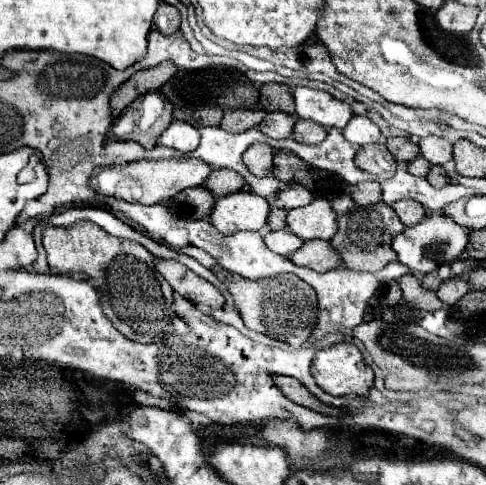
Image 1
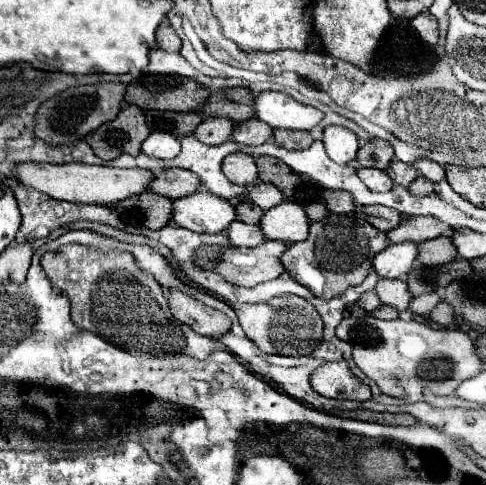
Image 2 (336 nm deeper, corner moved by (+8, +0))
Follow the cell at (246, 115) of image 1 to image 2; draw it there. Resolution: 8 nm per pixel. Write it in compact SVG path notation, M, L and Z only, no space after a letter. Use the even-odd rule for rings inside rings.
M204 118L202 124L194 130L194 136L208 146L218 146L232 136L232 128L234 124L226 118Z

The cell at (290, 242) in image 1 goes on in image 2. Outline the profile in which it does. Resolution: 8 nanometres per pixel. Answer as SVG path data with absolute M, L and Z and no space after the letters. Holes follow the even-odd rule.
M234 220L228 230L228 240L230 244L234 246L244 246L244 248L252 248L252 246L258 246L260 242L264 242L264 234L258 226L250 226L250 224L244 224L240 220Z

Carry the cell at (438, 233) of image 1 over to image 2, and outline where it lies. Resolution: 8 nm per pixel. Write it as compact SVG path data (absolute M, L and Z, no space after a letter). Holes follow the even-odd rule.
M414 242L388 244L380 254L376 254L376 258L372 260L372 268L380 278L402 278L412 270L416 254L418 250Z

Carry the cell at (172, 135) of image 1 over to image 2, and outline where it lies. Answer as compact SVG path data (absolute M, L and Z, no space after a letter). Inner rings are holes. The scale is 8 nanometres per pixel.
M150 132L150 136L142 144L142 152L154 158L174 158L180 152L180 140L176 136L170 136L168 132Z

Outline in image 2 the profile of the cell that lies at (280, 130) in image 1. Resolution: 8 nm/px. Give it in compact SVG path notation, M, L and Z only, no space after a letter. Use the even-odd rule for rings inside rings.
M256 118L234 124L234 132L232 132L234 142L248 144L248 146L260 146L260 144L268 142L270 138L272 138L272 128L268 128L268 124L256 120Z

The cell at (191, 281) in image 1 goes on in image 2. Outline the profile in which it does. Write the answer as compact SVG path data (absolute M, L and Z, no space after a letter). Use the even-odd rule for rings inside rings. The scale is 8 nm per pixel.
M170 290L168 304L176 320L188 324L194 332L202 336L216 338L230 330L230 318L226 314L202 304L200 300L194 300L192 296L180 290Z

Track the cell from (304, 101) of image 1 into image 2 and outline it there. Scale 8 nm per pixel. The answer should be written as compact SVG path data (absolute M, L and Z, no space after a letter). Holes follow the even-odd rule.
M262 92L254 98L256 118L270 128L288 130L312 130L324 114L318 108L304 106L284 92Z

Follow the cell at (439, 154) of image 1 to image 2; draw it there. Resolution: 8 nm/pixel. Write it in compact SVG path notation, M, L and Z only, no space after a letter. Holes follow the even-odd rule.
M422 158L422 160L416 160L414 162L414 168L424 176L424 178L428 178L430 182L440 182L440 180L444 180L444 168L440 166L440 164L436 164L436 162L432 162L432 160L426 160L426 158Z

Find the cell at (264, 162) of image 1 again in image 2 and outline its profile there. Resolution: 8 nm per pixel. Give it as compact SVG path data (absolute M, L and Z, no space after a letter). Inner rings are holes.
M234 152L230 156L224 158L222 162L222 172L226 174L226 178L234 184L254 184L258 180L258 172L256 172L256 162L252 156L242 154L242 152Z

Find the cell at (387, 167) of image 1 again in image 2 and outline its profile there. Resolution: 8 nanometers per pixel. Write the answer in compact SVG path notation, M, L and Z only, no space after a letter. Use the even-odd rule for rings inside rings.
M358 168L360 180L372 190L372 192L388 192L394 182L388 178L386 172L382 170L372 170L372 168Z

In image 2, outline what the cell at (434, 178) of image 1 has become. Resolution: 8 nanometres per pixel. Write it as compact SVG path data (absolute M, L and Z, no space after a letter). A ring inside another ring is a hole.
M418 176L410 186L408 186L408 192L414 194L414 196L426 196L426 194L432 194L434 192L434 184L430 180L424 180L424 176Z

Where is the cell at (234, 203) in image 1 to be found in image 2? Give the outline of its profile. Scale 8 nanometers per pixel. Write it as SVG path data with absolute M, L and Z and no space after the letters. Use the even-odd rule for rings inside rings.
M194 192L172 202L172 220L192 232L218 234L236 220L236 212L226 200L210 192Z

